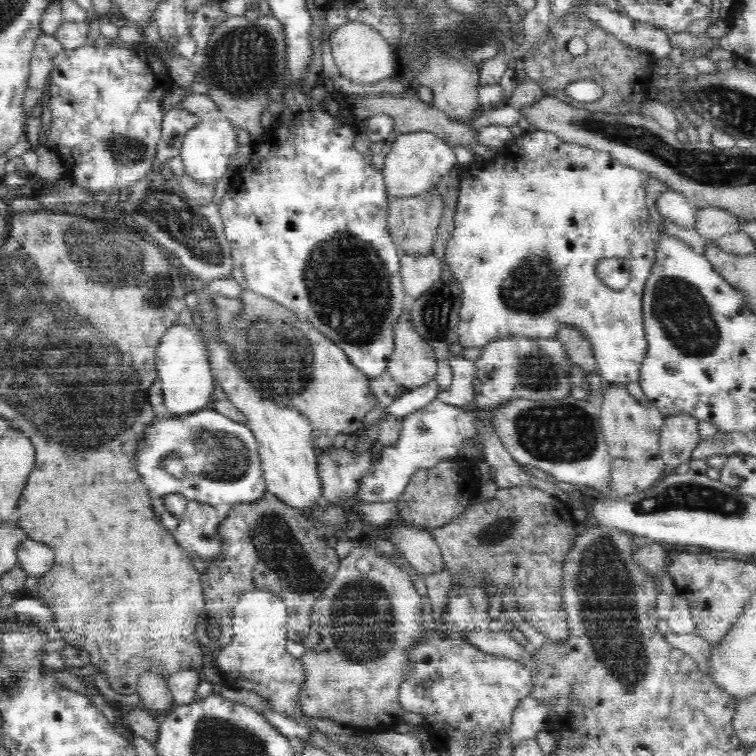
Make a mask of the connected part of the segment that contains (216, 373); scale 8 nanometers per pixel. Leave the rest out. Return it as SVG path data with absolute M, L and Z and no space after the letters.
M216 336L208 337L206 341L215 384L243 414L243 423L255 436L266 490L292 509L304 511L327 507L329 504L323 499L322 478L319 477L318 451L312 442L312 425L308 417L286 405L272 402L264 397L264 393L256 393L256 386L236 369L232 349L224 345L224 339Z

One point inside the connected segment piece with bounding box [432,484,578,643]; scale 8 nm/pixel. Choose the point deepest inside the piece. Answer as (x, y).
(519, 538)

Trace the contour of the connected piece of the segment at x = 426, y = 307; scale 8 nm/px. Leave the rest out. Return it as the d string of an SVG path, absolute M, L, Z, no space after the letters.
M444 260L442 277L432 285L430 290L415 300L409 300L410 312L407 319L415 327L415 331L434 349L437 360L449 359L450 344L459 342L458 325L461 310L461 288L458 280L452 277L448 263Z

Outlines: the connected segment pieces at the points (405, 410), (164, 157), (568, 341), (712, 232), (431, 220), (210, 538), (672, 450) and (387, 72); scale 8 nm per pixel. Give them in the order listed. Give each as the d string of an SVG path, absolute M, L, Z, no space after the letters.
M432 379L428 384L418 386L418 388L414 388L414 390L402 393L384 410L382 417L386 415L392 415L398 418L408 416L408 414L412 414L412 412L416 412L416 410L427 406L428 402L436 400L437 394L437 382L435 379Z
M178 103L174 104L168 113L164 114L153 170L163 166L169 158L174 158L180 154L186 132L192 130L196 124L200 124L201 119L201 115L184 111Z
M562 325L557 330L557 339L564 345L566 355L574 365L587 372L598 372L598 362L594 359L592 345L584 333L574 326Z
M701 207L696 208L696 226L697 232L708 240L722 238L732 232L740 232L739 217L719 207Z
M436 188L427 189L414 197L390 197L387 200L388 209L388 232L395 246L404 250L405 255L428 255L431 254L437 227L440 226L444 205L440 193Z
M188 500L177 530L172 532L174 542L190 556L198 556L208 562L219 560L224 550L223 540L218 538L222 519L220 509Z
M672 414L664 420L660 433L661 457L668 468L676 468L692 459L692 450L701 440L698 422L687 414Z
M348 21L330 31L330 46L336 68L340 75L356 84L376 84L380 80L388 79L397 72L396 52L391 44L386 43L384 36L366 22Z

